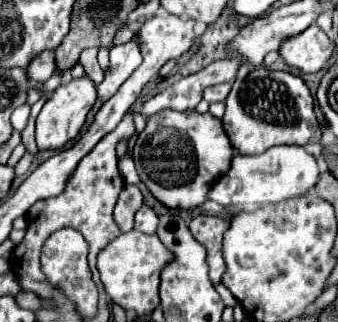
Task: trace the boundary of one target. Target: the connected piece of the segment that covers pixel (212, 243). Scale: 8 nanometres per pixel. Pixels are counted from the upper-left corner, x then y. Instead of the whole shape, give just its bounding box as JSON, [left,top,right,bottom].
[190,214,230,284]

